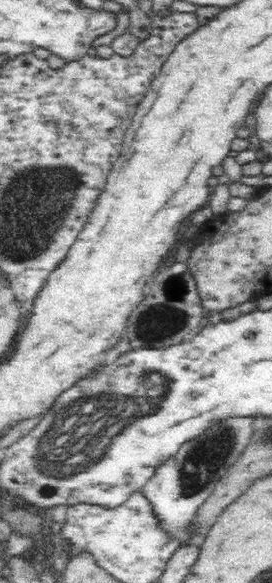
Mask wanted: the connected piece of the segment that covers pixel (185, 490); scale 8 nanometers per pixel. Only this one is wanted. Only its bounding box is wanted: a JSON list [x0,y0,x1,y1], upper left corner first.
[141,418,253,545]

